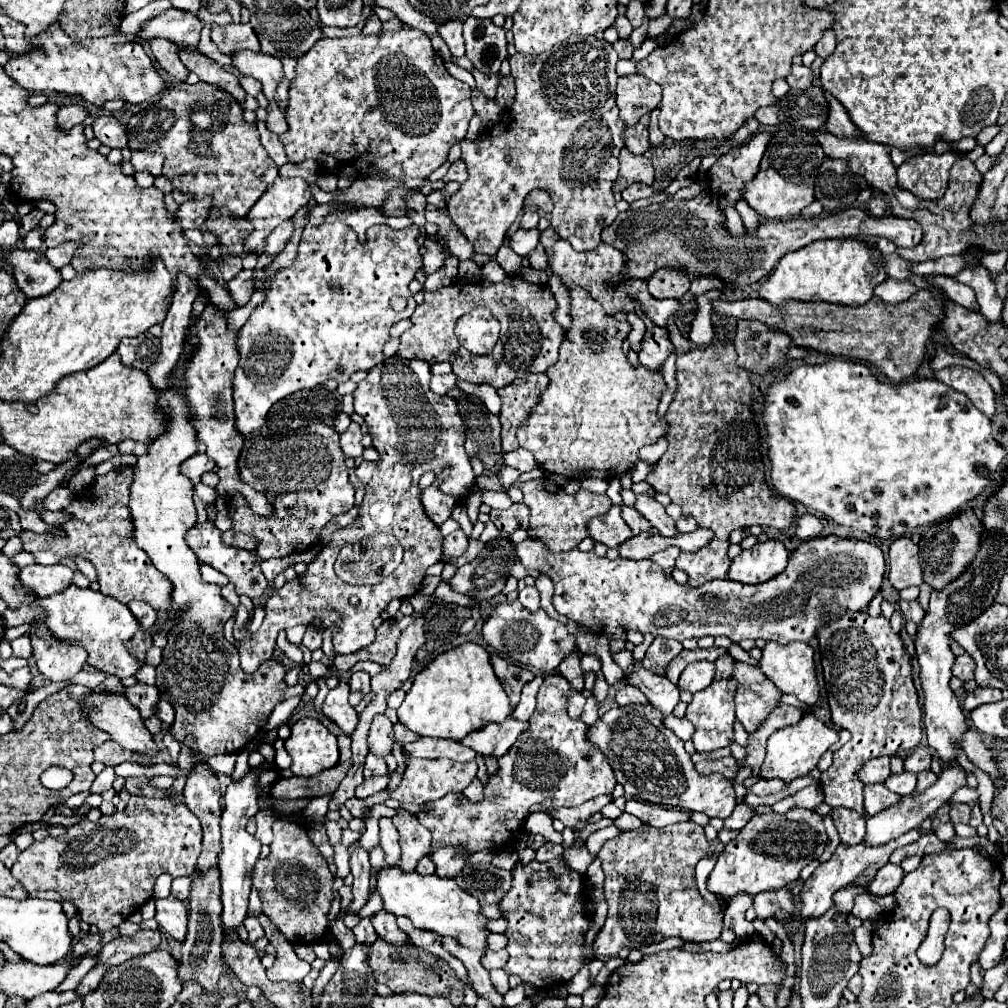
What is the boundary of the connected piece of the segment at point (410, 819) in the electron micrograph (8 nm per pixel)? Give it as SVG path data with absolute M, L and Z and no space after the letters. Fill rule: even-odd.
M399 813L393 817L393 823L401 835L401 859L397 867L401 871L413 873L419 859L429 855L431 849L431 833L419 823L419 819L411 813Z

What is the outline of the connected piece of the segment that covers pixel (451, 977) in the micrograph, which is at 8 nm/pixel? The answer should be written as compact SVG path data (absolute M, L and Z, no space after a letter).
M369 959L369 965L373 969L375 979L379 983L387 985L391 991L415 991L415 993L431 995L431 997L445 997L455 1007L461 1007L461 1003L463 1003L461 983L459 983L455 971L443 959L421 959L417 965L403 963L401 959Z

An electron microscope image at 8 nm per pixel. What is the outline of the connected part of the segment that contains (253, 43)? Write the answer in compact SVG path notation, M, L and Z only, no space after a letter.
M231 23L227 27L213 27L211 39L219 47L221 53L233 57L235 51L261 51L259 39L251 27L251 23Z

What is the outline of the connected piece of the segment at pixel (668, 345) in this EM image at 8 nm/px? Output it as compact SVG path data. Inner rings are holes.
M635 303L635 313L645 321L645 337L641 341L641 349L639 349L639 363L643 363L649 369L659 367L661 363L665 363L665 359L673 353L673 343L669 339L669 331L665 327L655 325L645 313L643 307L639 303Z

